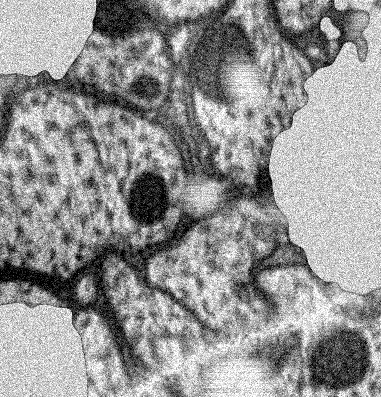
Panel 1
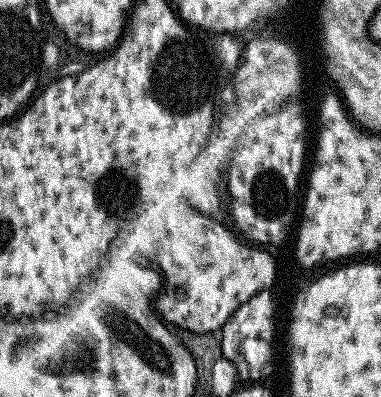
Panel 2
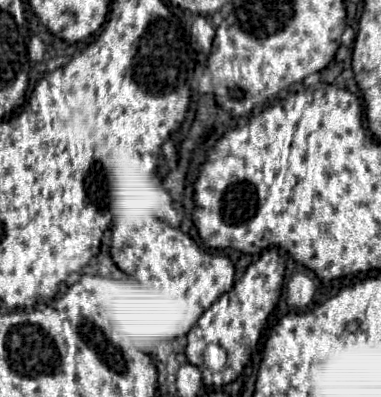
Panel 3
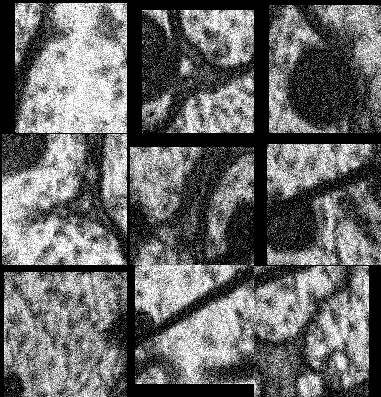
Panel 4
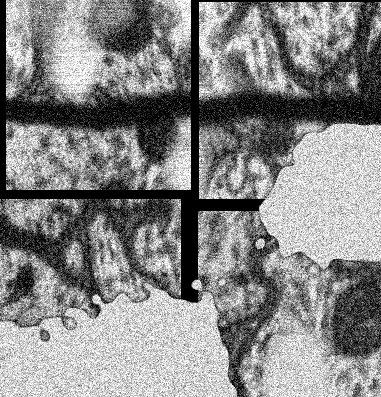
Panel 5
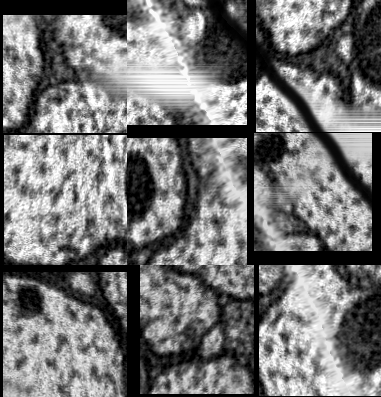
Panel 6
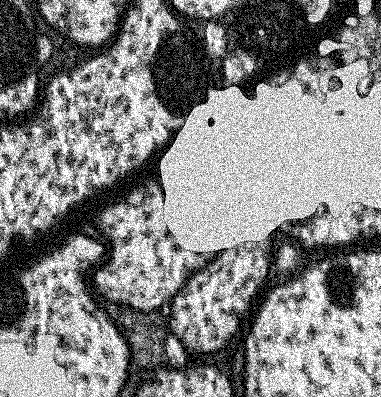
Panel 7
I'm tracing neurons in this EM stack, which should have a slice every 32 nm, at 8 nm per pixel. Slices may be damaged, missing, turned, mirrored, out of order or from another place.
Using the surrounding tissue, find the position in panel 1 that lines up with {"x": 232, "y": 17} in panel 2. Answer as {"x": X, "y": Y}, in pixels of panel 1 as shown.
{"x": 178, "y": 5}

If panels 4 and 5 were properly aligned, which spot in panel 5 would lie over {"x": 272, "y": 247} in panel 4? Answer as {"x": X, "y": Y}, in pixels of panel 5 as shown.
{"x": 370, "y": 354}

